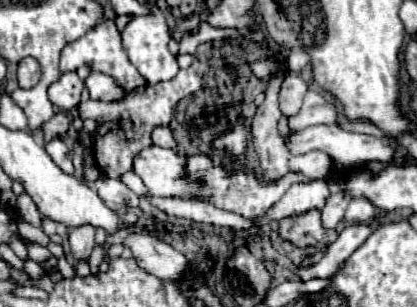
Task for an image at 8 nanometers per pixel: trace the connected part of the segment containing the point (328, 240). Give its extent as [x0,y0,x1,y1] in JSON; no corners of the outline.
[279,210,337,248]

